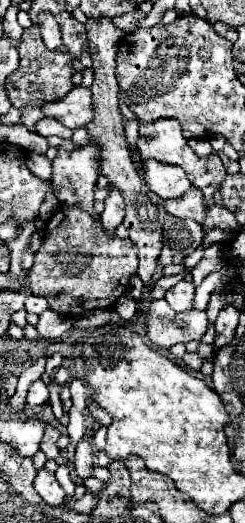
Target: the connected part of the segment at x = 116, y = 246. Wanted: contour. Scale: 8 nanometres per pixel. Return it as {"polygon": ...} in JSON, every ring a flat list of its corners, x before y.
{"polygon":[[65,205,47,221,45,235,27,279,33,295,49,301,49,309,75,317,95,309,109,309,127,293,129,281,137,273,137,247,133,247,131,239,109,239,101,223,95,223,77,207]]}

